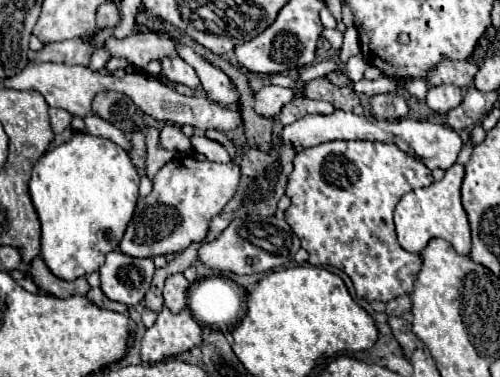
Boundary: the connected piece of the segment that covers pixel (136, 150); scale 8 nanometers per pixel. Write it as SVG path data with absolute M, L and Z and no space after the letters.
M135 133L131 137L131 149L127 151L131 157L131 163L137 167L139 177L145 175L145 157L147 157L147 147L145 147L145 135L143 133Z

